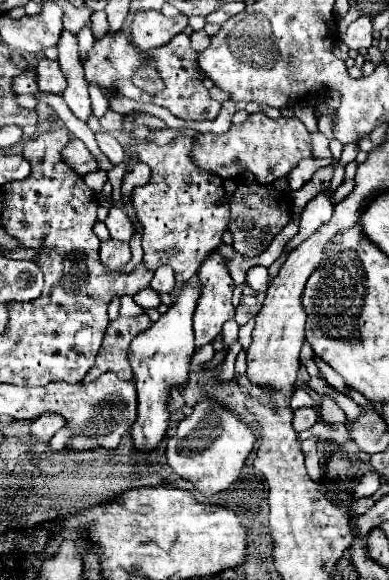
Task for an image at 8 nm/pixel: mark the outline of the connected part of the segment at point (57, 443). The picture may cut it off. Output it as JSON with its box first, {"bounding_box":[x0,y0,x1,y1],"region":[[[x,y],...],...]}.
{"bounding_box":[48,427,72,451],"region":[[[62,427],[62,429],[48,441],[48,445],[50,445],[52,451],[56,451],[56,449],[64,449],[64,445],[66,445],[66,441],[68,441],[70,437],[72,437],[72,435]]]}

